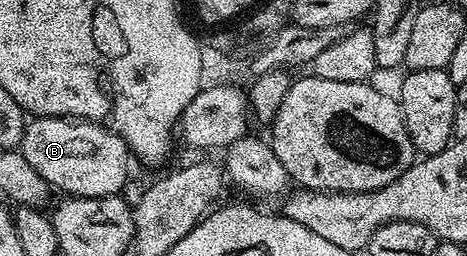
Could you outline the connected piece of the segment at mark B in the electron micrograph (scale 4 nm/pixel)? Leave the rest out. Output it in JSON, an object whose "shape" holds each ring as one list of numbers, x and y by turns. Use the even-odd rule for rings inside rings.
{"shape":[[37,117,26,122,21,142,23,158,56,190,76,197,114,197,127,185,133,154,120,133,96,120]]}

